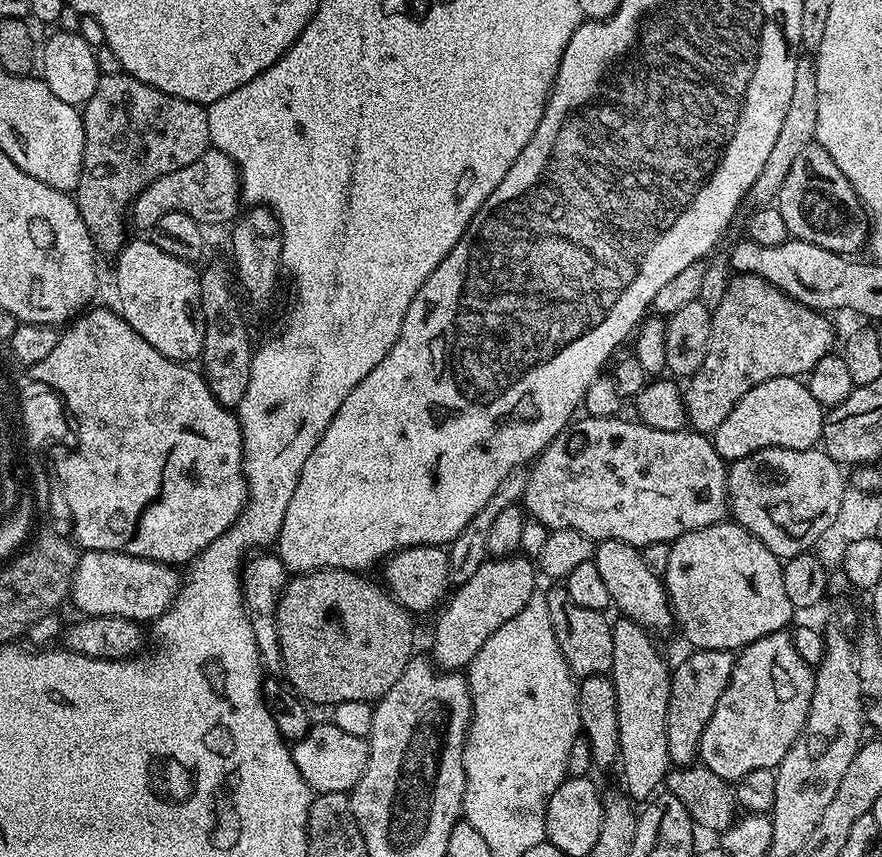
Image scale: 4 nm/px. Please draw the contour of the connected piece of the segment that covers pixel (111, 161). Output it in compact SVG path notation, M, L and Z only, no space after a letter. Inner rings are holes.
M115 70L109 74L101 75L97 89L91 94L88 101L82 105L82 119L84 122L84 153L82 154L82 174L78 178L78 186L74 193L76 209L81 218L86 222L86 230L92 235L92 247L97 253L104 252L119 253L126 243L126 235L124 236L124 224L126 228L126 217L129 215L132 207L132 201L138 198L138 194L142 194L142 190L146 190L146 186L150 186L152 180L162 178L162 174L170 174L182 170L182 166L190 166L190 162L194 162L194 158L202 158L202 154L208 151L212 139L210 138L210 126L208 125L208 110L205 105L195 104L189 100L183 100L177 96L166 94L162 90L158 90L154 86L150 86L146 82L142 82L136 76L129 76L123 71Z

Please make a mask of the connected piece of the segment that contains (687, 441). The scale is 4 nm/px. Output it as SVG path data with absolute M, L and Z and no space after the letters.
M585 415L584 420L576 418L563 428L544 448L544 451L536 457L527 473L528 481L522 499L522 507L529 517L532 516L541 524L544 530L567 530L572 534L583 534L591 540L617 540L643 546L654 542L669 543L678 539L682 534L694 531L695 528L705 528L711 524L719 524L729 515L728 510L728 474L726 461L719 456L711 439L707 435L691 430L679 432L667 432L666 430L652 429L650 426L637 422L635 419L620 420L619 415L598 418L597 416Z

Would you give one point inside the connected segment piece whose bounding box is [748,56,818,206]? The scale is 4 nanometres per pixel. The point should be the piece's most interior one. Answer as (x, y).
(799, 129)

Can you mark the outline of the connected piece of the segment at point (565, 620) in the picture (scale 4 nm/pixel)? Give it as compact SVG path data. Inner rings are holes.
M552 586L552 589L547 589L546 595L550 606L550 626L554 626L554 638L558 638L558 650L562 650L562 658L566 658L573 677L583 678L611 673L614 662L614 638L612 624L607 620L607 615L598 610L586 610L586 606L578 606L578 602L570 598L567 587L564 586Z

